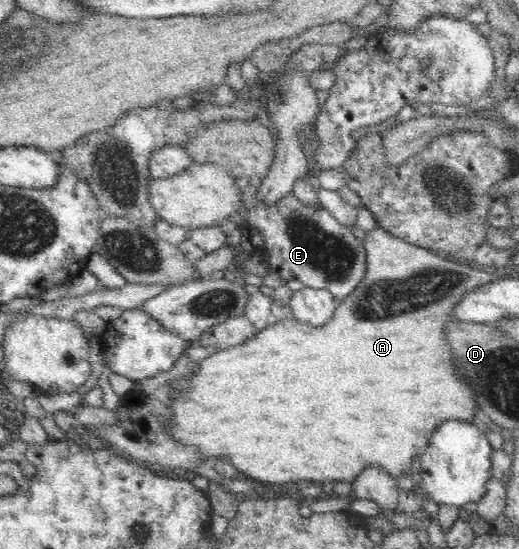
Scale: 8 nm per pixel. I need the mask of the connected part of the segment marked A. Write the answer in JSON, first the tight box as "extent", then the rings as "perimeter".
{"extent":[168,227,503,486],"perimeter":[[[377,227],[366,231],[364,239],[365,251],[367,251],[367,272],[361,284],[338,304],[338,307],[323,326],[314,327],[309,324],[301,324],[295,318],[276,321],[255,333],[249,340],[241,344],[230,346],[218,352],[210,354],[198,363],[198,369],[193,371],[188,382],[175,381],[176,389],[170,387],[168,392],[168,406],[172,407],[172,429],[170,435],[177,442],[184,442],[190,446],[196,446],[203,460],[212,463],[217,458],[228,458],[228,461],[240,474],[248,479],[255,480],[258,484],[272,486],[273,484],[297,484],[303,480],[316,480],[321,483],[325,480],[353,482],[361,471],[369,465],[377,465],[387,471],[394,479],[399,478],[404,472],[410,473],[413,456],[420,456],[427,448],[429,437],[434,428],[437,428],[445,420],[460,420],[472,422],[473,414],[477,412],[476,402],[473,398],[473,388],[465,380],[461,380],[455,374],[456,366],[452,359],[451,347],[444,337],[444,326],[449,321],[457,321],[453,315],[457,303],[461,297],[476,286],[487,284],[493,279],[500,279],[503,274],[487,274],[481,270],[473,270],[469,266],[461,266],[459,262],[445,259],[437,253],[432,253],[426,248],[409,244],[399,240],[384,228]]]}

